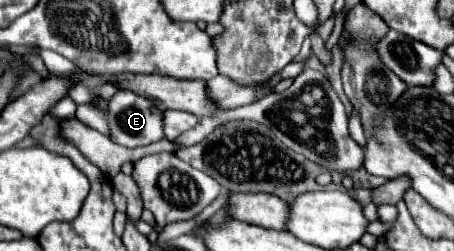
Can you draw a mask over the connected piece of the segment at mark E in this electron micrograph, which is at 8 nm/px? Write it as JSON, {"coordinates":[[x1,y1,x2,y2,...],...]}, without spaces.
{"coordinates":[[117,91,107,103,109,139,123,147,151,145,163,139,163,113,147,97]]}

